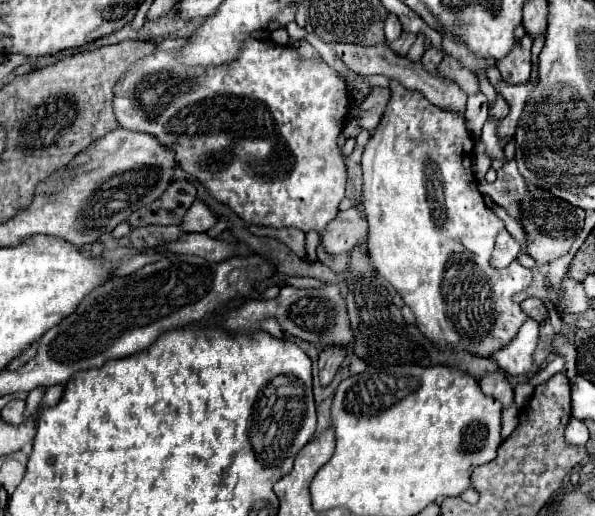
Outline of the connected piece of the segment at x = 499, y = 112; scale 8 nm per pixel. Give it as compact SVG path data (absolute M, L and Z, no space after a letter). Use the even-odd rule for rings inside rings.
M497 96L497 98L495 98L495 104L492 104L489 108L489 116L501 120L505 118L507 114L509 114L509 104L507 104L501 96Z

